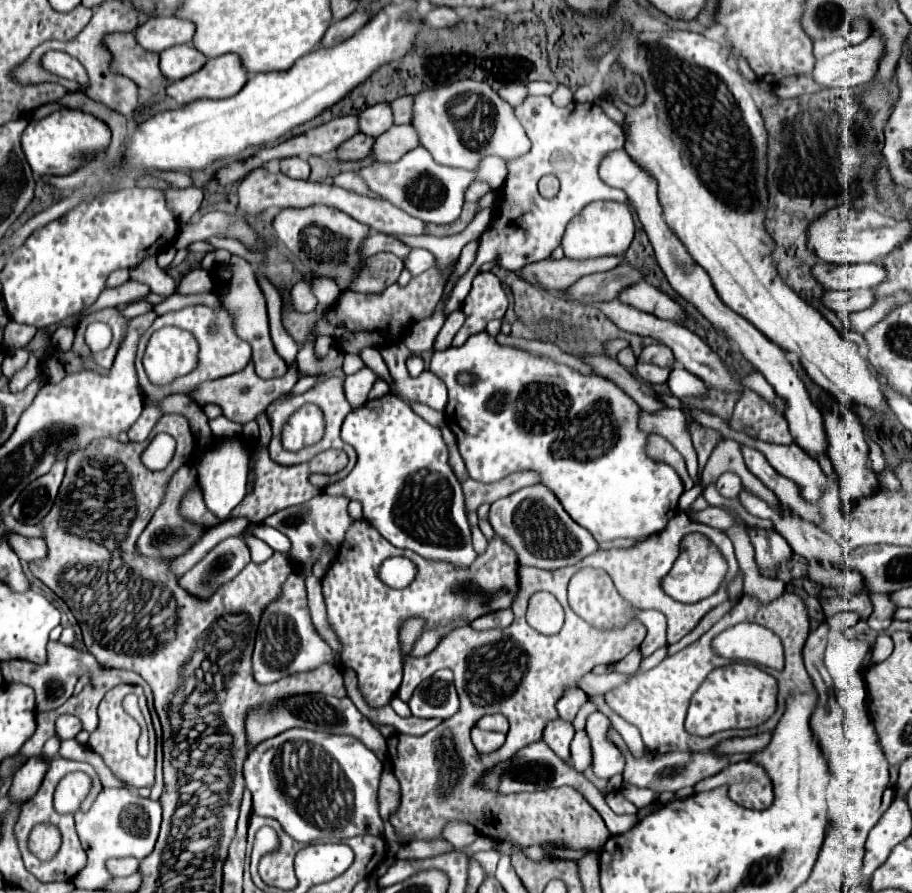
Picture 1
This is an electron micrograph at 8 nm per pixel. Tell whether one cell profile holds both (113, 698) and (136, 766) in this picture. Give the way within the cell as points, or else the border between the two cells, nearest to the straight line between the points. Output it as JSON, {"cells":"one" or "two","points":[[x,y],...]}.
{"cells":"one","points":[[113,726]]}

